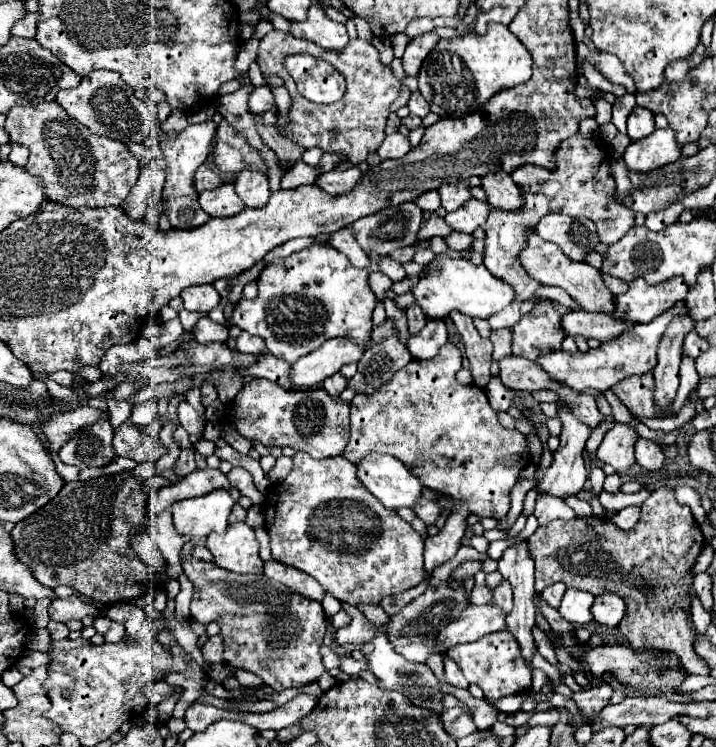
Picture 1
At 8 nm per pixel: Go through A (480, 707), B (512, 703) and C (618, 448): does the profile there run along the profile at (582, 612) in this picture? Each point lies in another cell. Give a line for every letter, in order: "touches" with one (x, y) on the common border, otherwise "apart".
A: apart
B: apart
C: apart

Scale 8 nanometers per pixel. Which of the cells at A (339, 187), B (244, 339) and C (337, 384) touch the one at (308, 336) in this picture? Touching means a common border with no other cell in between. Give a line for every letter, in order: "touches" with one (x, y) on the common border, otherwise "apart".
A: apart
B: touches (258, 336)
C: apart

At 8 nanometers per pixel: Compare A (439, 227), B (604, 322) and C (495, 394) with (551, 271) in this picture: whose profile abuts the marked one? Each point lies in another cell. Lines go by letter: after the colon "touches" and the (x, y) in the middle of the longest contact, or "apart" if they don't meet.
A: apart
B: touches (595, 311)
C: apart

